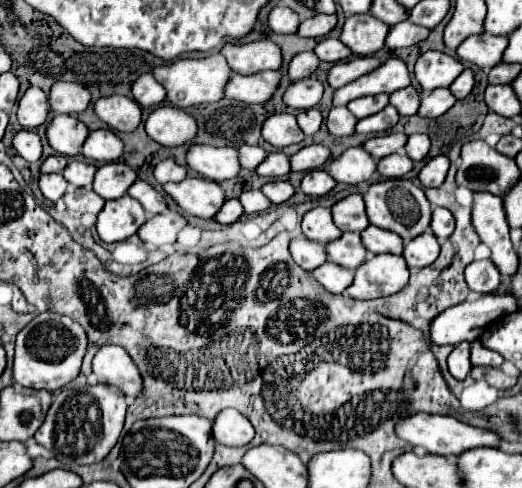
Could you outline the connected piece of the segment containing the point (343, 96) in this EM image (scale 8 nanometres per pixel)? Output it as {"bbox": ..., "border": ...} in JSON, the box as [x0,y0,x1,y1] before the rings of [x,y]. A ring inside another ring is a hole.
{"bbox":[332,57,410,105],"border":[[[388,57],[380,65],[380,69],[366,73],[364,77],[358,77],[356,81],[352,81],[352,85],[344,85],[336,89],[332,97],[332,105],[348,105],[348,101],[364,95],[378,95],[378,93],[390,95],[408,85],[410,85],[410,75],[406,63],[396,57]]]}

